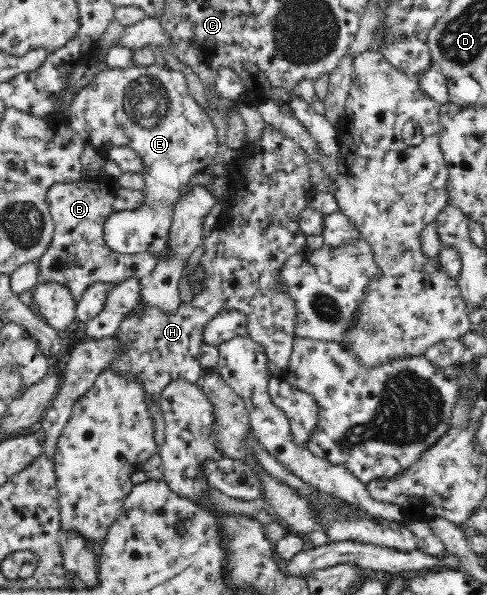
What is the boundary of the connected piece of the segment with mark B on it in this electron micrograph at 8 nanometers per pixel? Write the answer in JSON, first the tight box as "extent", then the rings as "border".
{"extent":[38,174,157,303],"border":[[[106,174],[88,178],[88,180],[80,179],[78,182],[51,186],[47,192],[47,201],[52,219],[54,219],[54,238],[52,238],[53,242],[48,251],[38,260],[39,275],[45,283],[54,282],[66,287],[77,303],[80,302],[83,293],[96,282],[118,284],[129,279],[138,279],[145,282],[151,277],[157,264],[157,256],[149,252],[136,255],[114,253],[106,245],[103,238],[103,226],[113,214],[136,210],[136,208],[142,208],[146,204],[146,195],[143,191],[121,187],[115,177]]]}

